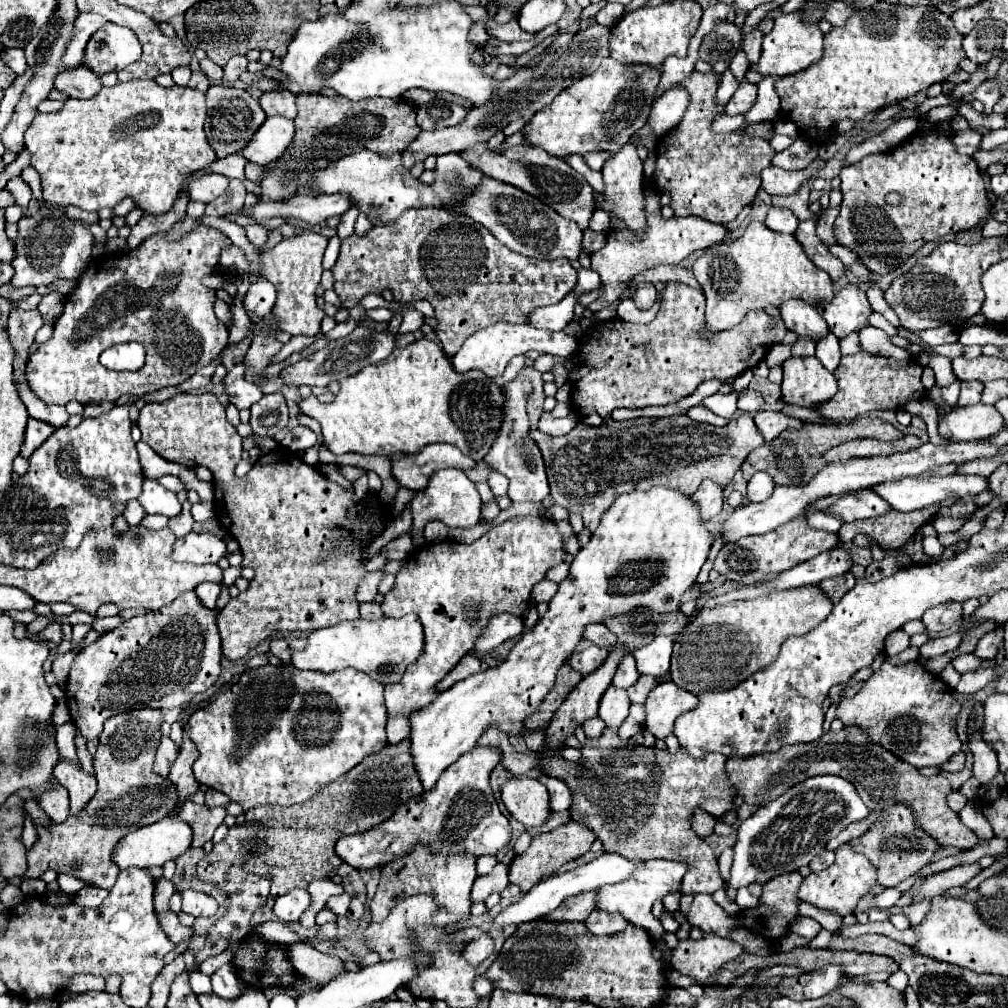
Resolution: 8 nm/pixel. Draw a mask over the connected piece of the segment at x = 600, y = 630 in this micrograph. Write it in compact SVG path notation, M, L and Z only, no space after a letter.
M589 625L585 629L585 639L589 639L591 643L599 647L607 647L607 649L617 643L617 637L605 625Z

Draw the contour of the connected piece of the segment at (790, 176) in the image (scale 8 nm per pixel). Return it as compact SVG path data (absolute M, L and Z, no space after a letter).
M815 159L809 163L807 169L795 171L795 173L789 173L779 167L767 167L761 171L761 179L763 179L761 185L769 195L785 195L785 197L795 195L801 189L801 185L811 177L815 177L823 167L825 167L823 159Z

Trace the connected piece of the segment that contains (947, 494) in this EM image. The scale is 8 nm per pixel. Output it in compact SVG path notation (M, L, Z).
M947 475L947 477L929 477L929 479L919 479L919 477L903 477L899 481L885 481L879 485L873 485L871 489L881 495L885 501L889 501L889 505L895 511L915 511L915 509L923 509L929 505L937 505L945 499L961 499L967 495L977 495L981 491L985 491L989 485L987 477L979 477L979 475Z

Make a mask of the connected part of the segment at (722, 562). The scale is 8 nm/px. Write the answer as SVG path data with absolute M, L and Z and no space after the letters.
M803 515L793 521L787 521L785 525L779 525L777 529L773 529L765 535L749 535L739 541L723 545L715 559L713 569L719 575L723 575L727 581L733 581L739 585L753 585L753 583L763 581L767 575L781 573L785 569L791 569L797 563L809 561L809 559L817 557L819 553L833 549L837 543L839 543L837 533L809 527L805 521L805 515Z

